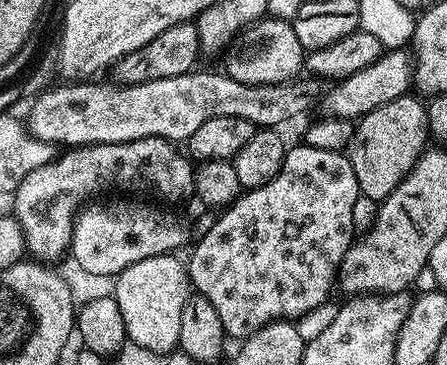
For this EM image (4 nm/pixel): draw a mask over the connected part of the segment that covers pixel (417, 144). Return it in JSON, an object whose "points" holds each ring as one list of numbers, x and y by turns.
{"points":[[408,95,393,99,393,103,385,103,385,107,377,107,365,116,355,121,355,134,345,152,353,167,353,175,357,175,357,187,360,194,369,196,377,202,383,201,405,179,415,165,420,154,429,145,429,130,427,127,427,107,418,96]]}

